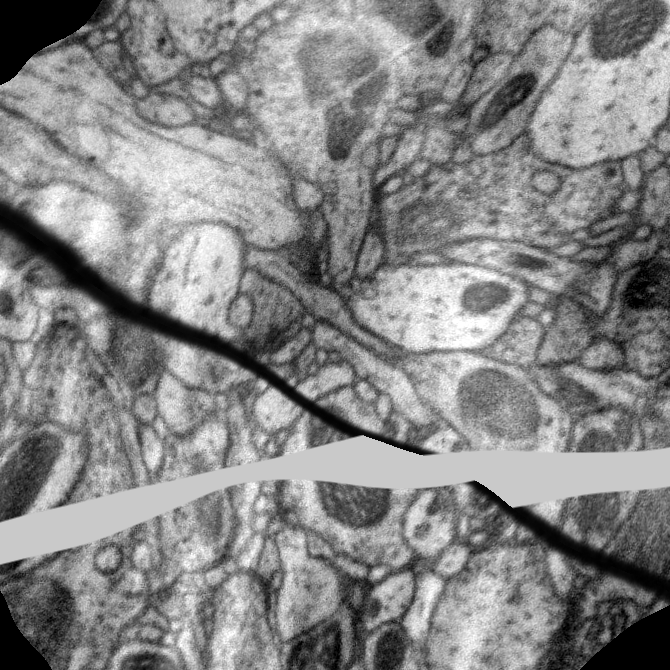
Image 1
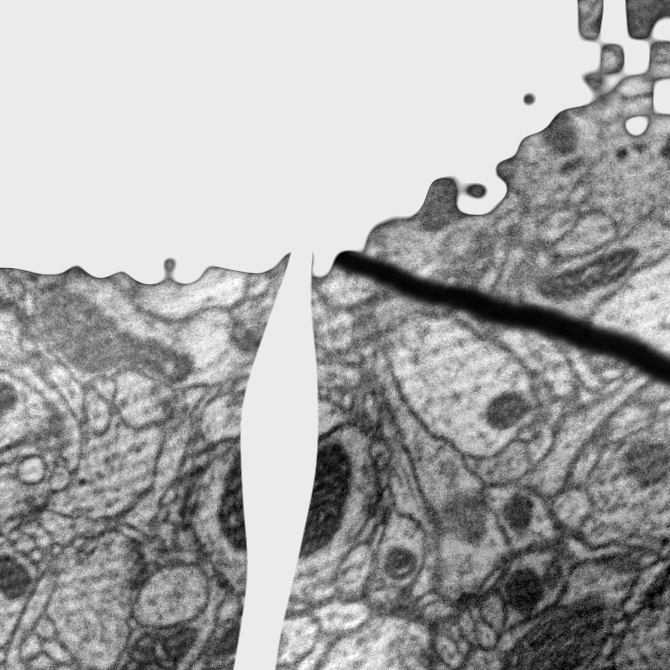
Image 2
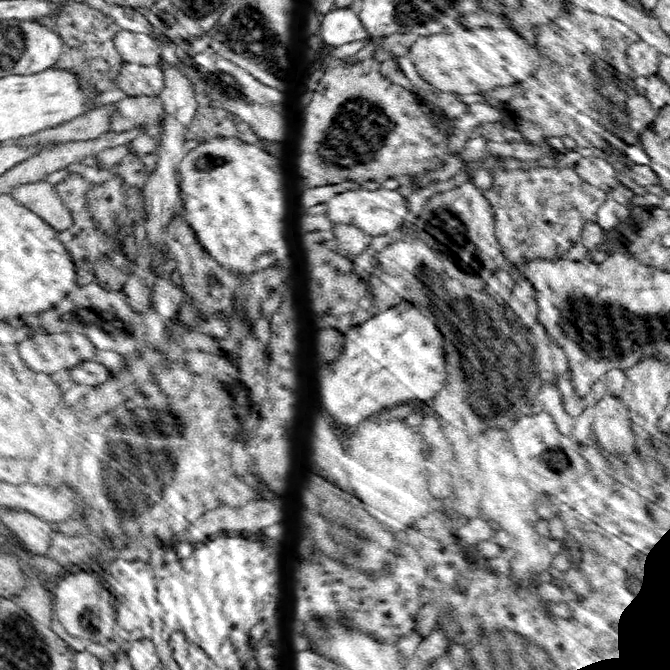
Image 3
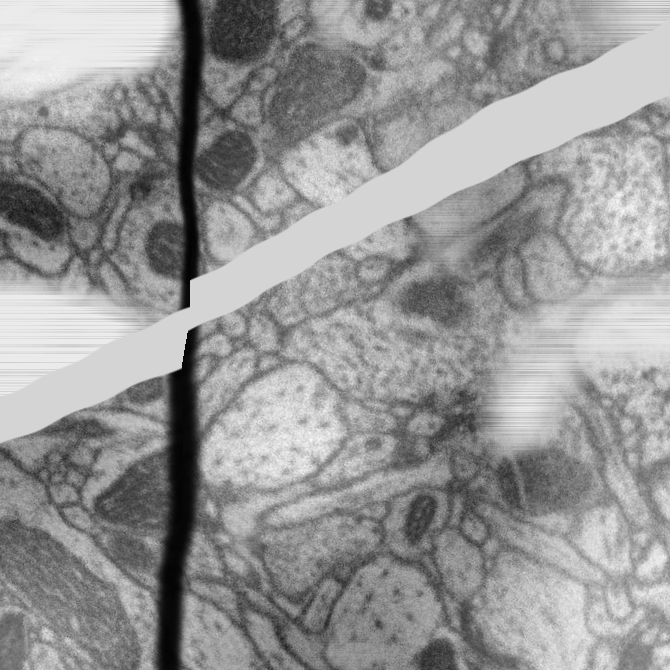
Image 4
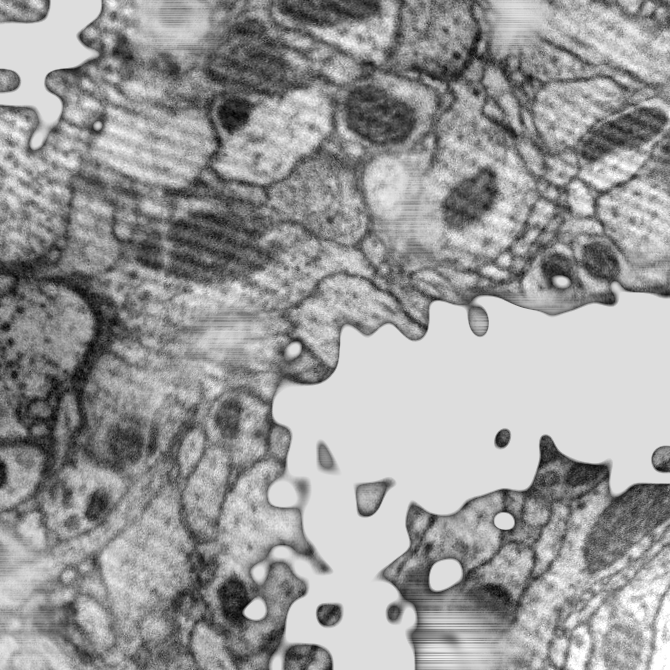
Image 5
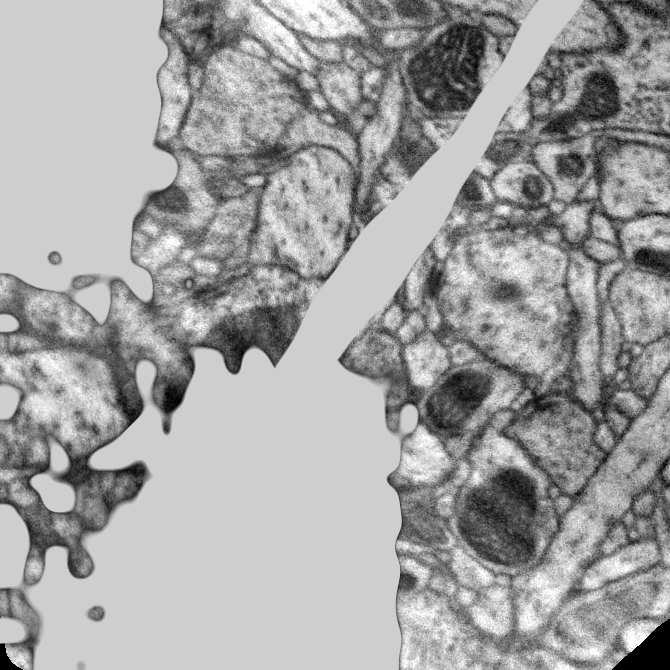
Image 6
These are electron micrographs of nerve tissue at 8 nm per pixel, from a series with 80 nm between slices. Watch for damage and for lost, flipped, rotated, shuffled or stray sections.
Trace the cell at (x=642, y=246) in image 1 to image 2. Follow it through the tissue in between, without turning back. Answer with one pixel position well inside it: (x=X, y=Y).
(x=628, y=419)

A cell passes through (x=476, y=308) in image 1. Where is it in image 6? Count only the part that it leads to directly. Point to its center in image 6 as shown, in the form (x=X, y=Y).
(x=306, y=215)

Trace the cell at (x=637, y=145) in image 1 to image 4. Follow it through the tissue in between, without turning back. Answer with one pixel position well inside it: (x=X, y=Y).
(x=384, y=630)

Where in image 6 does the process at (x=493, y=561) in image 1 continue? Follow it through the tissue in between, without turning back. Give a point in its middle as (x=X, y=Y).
(x=637, y=176)

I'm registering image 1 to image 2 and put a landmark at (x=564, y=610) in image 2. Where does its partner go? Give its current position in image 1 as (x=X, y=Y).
(x=649, y=442)

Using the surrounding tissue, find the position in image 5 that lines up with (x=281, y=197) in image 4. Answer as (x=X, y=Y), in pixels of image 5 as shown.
(x=329, y=158)

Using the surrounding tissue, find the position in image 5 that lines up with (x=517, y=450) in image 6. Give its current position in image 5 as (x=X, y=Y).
(x=398, y=37)

